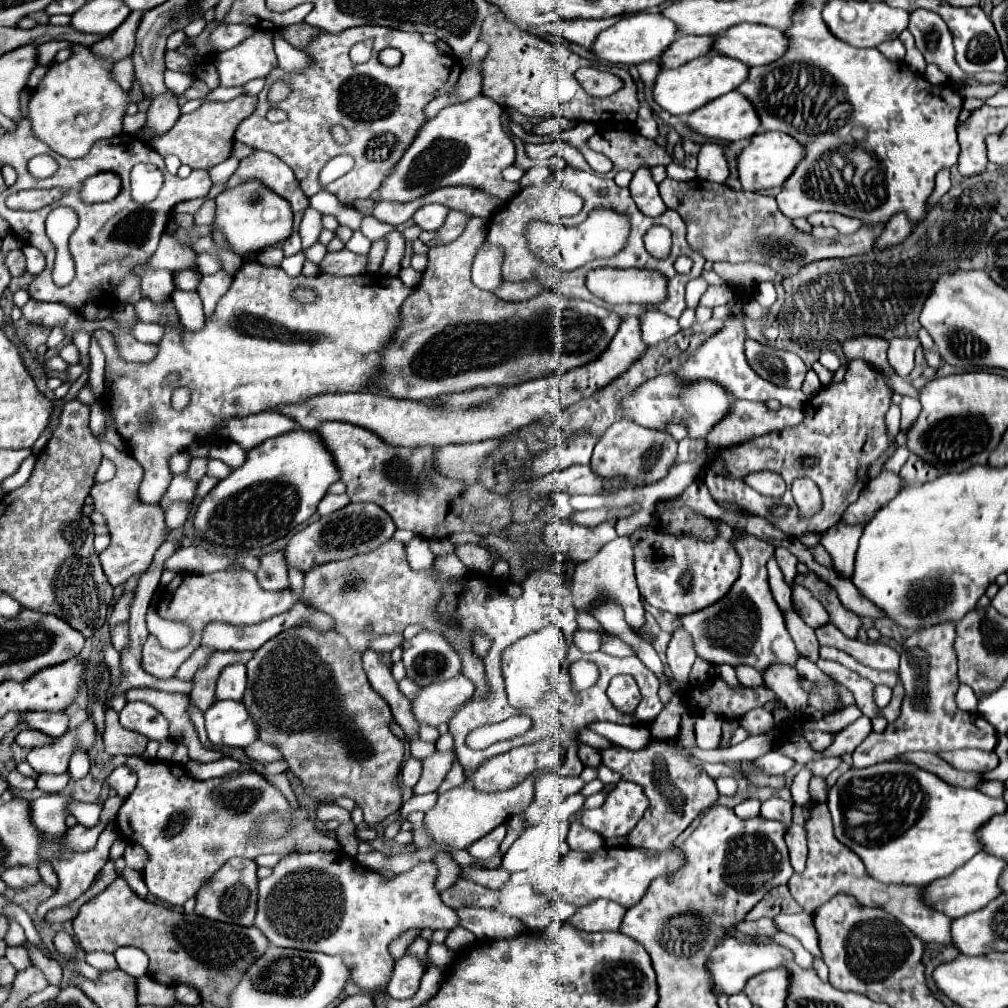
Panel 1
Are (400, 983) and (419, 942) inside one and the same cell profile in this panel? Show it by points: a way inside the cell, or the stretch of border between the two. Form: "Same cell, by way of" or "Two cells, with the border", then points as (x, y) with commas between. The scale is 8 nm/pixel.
Two cells, with the border (408, 952), (417, 955), (417, 960), (420, 960), (422, 962), (422, 965), (425, 966)

